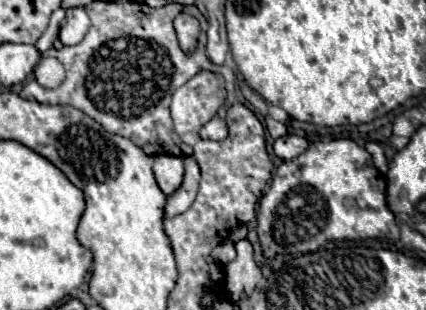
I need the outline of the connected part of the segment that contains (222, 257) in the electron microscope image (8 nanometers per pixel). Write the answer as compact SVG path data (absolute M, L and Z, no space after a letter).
M226 240L226 242L218 244L218 246L212 250L212 256L214 256L214 260L216 260L218 264L228 264L228 262L232 262L232 260L236 258L236 248L234 248L234 244L232 244L230 240Z

